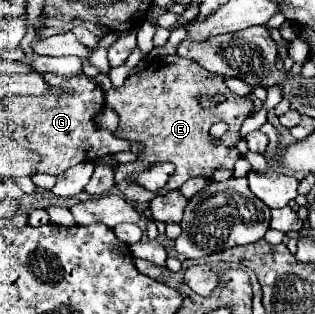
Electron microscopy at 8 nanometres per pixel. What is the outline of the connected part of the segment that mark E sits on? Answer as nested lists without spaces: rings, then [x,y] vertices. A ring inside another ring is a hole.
[[[179,55],[157,57],[141,73],[131,75],[123,87],[105,91],[105,105],[119,113],[117,137],[145,143],[145,153],[139,157],[141,161],[169,161],[175,165],[175,175],[167,181],[163,191],[179,189],[187,179],[197,175],[221,181],[223,173],[219,171],[233,171],[235,161],[241,157],[235,147],[241,141],[239,129],[255,111],[251,99],[241,99],[227,89],[223,75],[213,75],[199,63],[193,63],[193,59]],[[213,95],[223,95],[225,101],[207,109],[201,107],[199,99]],[[217,121],[225,121],[229,131],[225,137],[211,141],[209,129]]]

